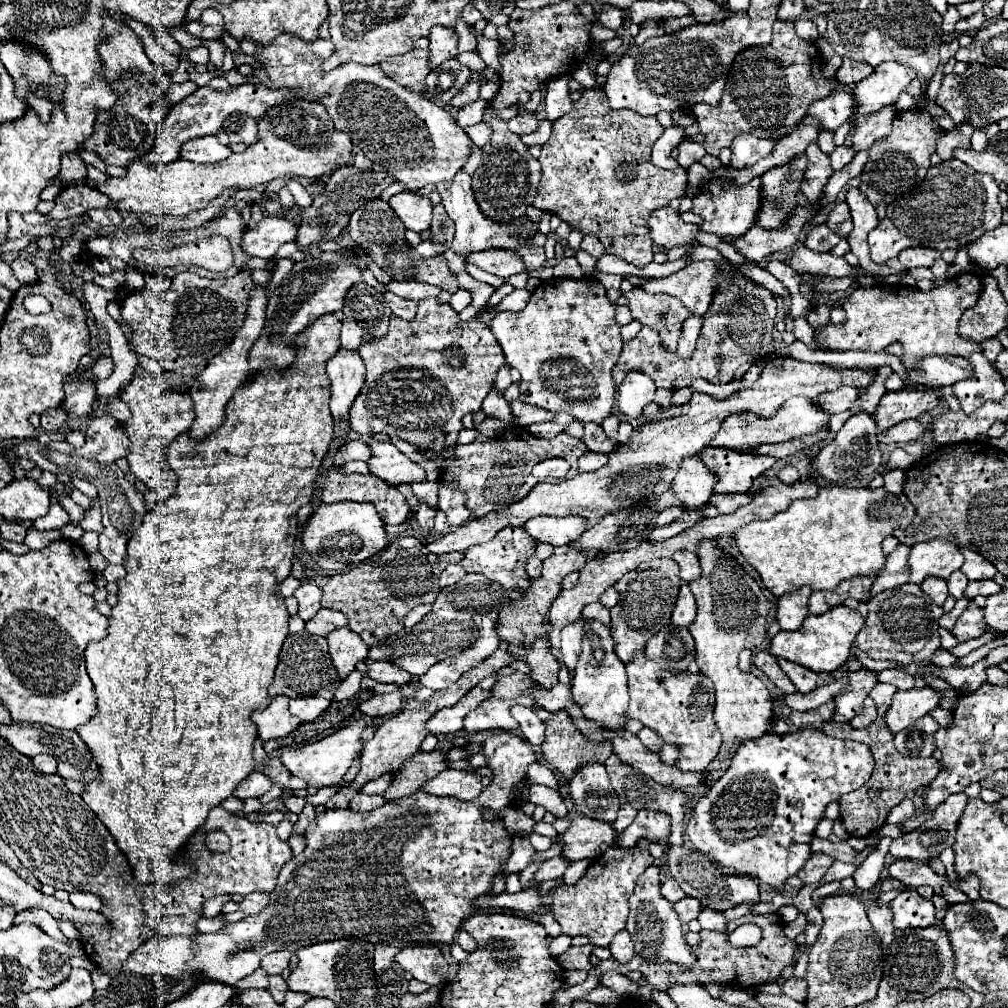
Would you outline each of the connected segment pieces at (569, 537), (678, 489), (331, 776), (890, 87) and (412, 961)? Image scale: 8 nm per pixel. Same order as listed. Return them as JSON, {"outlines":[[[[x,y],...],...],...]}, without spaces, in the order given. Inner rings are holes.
{"outlines":[[[[535,517],[531,521],[527,521],[523,525],[523,529],[537,541],[537,543],[549,543],[553,547],[559,545],[567,545],[573,543],[581,537],[581,533],[585,531],[585,517],[563,517],[563,519],[555,519],[555,517]]],[[[687,455],[673,479],[673,491],[685,507],[703,507],[713,495],[717,475],[705,467],[699,455]]],[[[355,721],[349,727],[321,739],[315,741],[311,745],[305,745],[301,749],[293,749],[293,751],[283,751],[281,753],[281,761],[287,767],[287,771],[299,779],[303,779],[307,785],[321,789],[321,787],[331,787],[337,785],[341,781],[341,777],[347,773],[347,769],[351,767],[353,759],[357,753],[361,753],[363,743],[361,743],[361,733],[367,727],[365,721]]],[[[899,63],[877,65],[875,71],[853,89],[853,97],[857,101],[853,121],[861,113],[873,113],[885,105],[893,105],[899,93],[903,93],[913,79],[915,69],[911,67]]],[[[435,943],[407,945],[397,953],[395,961],[403,969],[407,969],[417,981],[429,983],[433,987],[443,985],[447,975],[449,975],[449,963],[443,957],[441,947]]]]}

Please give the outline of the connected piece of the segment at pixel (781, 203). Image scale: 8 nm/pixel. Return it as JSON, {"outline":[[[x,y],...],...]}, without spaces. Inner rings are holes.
{"outline":[[[803,153],[791,165],[773,167],[763,175],[763,213],[759,213],[757,225],[775,229],[781,221],[787,221],[797,207],[797,191],[805,167],[807,157]]]}

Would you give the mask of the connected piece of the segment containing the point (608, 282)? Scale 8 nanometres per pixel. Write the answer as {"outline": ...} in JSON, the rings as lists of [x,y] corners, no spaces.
{"outline":[[[593,269],[593,277],[605,285],[609,299],[613,301],[613,304],[616,304],[617,302],[615,301],[617,301],[617,297],[621,297],[621,289],[619,289],[619,285],[621,285],[623,277],[621,277],[621,275],[607,275],[607,273],[599,271],[599,269]]]}

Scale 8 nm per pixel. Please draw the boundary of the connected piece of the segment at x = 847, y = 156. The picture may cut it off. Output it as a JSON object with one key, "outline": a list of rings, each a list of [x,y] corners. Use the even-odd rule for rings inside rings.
{"outline":[[[839,145],[839,147],[829,155],[829,157],[831,157],[831,167],[833,167],[833,171],[843,169],[843,167],[853,159],[853,155],[855,155],[855,151],[853,151],[851,147]]]}

